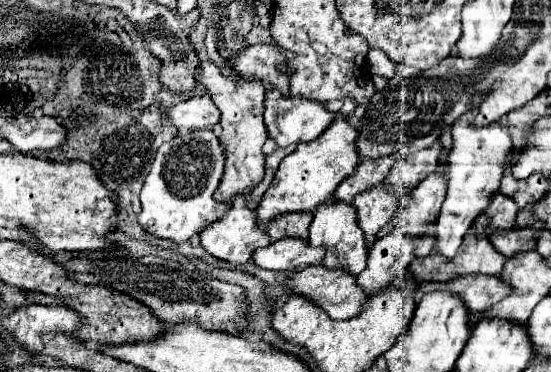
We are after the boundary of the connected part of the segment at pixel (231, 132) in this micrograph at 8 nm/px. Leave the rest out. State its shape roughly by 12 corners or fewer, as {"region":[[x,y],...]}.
{"region":[[198,78],[222,112],[226,170],[214,198],[230,204],[264,174],[262,82]]}

